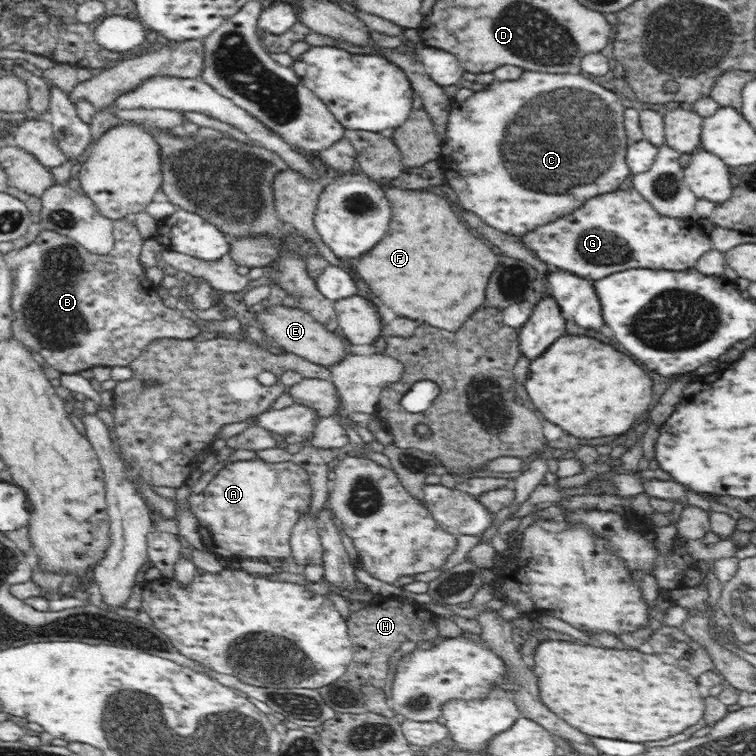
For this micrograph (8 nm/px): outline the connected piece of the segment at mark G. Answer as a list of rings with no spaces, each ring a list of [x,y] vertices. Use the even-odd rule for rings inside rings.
[[[634,187],[594,196],[574,212],[538,226],[520,239],[546,264],[592,281],[632,268],[688,270],[695,268],[698,258],[713,249],[700,221],[658,213]]]

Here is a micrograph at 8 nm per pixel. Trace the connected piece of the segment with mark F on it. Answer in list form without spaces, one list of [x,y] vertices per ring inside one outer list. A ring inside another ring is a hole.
[[[385,187],[385,197],[391,204],[392,222],[386,238],[357,258],[357,274],[384,304],[388,304],[396,314],[428,322],[433,327],[455,331],[466,322],[466,318],[484,302],[484,290],[490,274],[494,272],[498,260],[496,254],[478,240],[452,212],[446,199],[425,189],[406,190]]]

